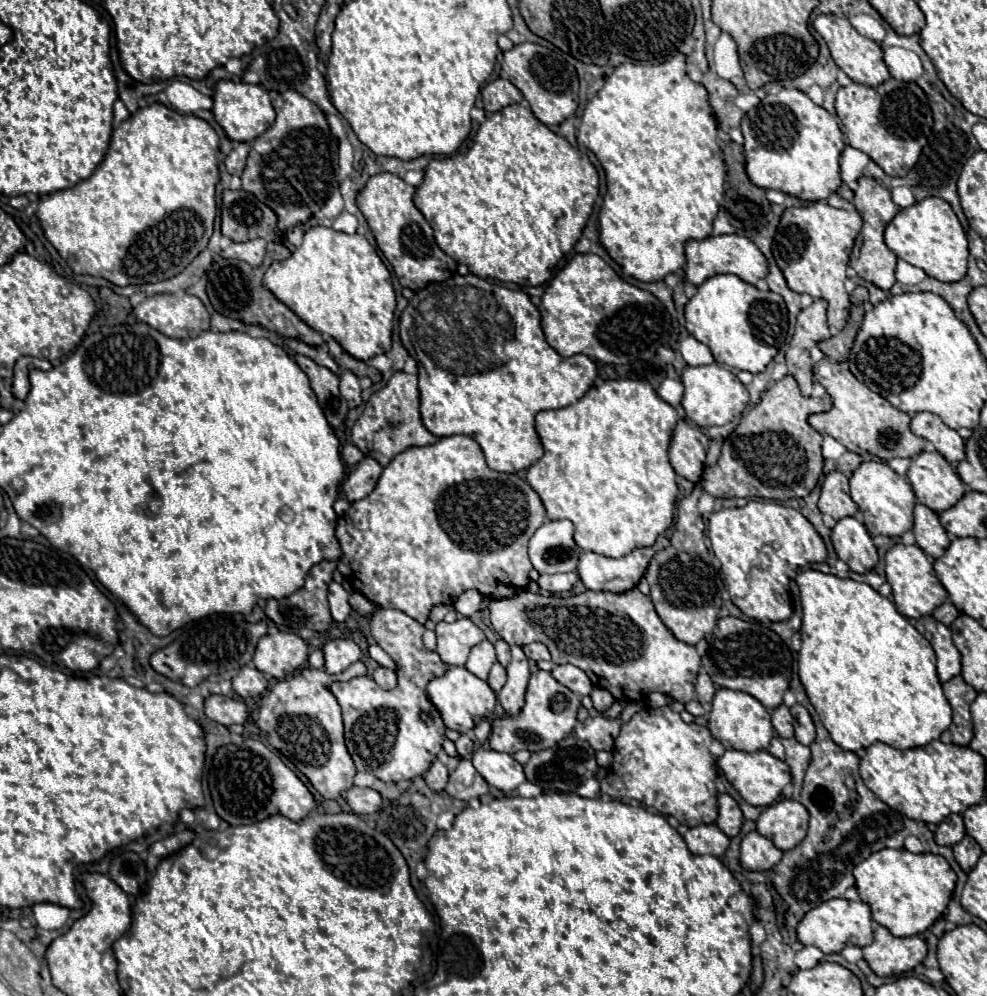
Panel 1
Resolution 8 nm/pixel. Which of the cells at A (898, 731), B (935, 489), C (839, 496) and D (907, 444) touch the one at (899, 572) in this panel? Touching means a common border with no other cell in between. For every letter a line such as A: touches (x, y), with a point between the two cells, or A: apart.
A: touches (899, 611)
B: apart
C: apart
D: apart

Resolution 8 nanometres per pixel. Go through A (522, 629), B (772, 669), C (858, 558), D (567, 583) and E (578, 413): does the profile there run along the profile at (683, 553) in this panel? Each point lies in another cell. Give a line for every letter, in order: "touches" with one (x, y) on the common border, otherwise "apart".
A: touches (666, 625)
B: touches (714, 628)
C: apart
D: apart
E: touches (674, 511)

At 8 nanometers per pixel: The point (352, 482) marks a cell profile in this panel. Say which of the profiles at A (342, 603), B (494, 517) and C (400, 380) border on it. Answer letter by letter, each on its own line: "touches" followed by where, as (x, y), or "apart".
A: apart
B: touches (372, 490)
C: touches (375, 459)

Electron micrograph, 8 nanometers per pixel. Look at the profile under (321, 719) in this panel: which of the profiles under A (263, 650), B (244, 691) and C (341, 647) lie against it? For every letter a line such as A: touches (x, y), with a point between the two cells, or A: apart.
A: touches (291, 675)
B: touches (262, 694)
C: touches (341, 671)

